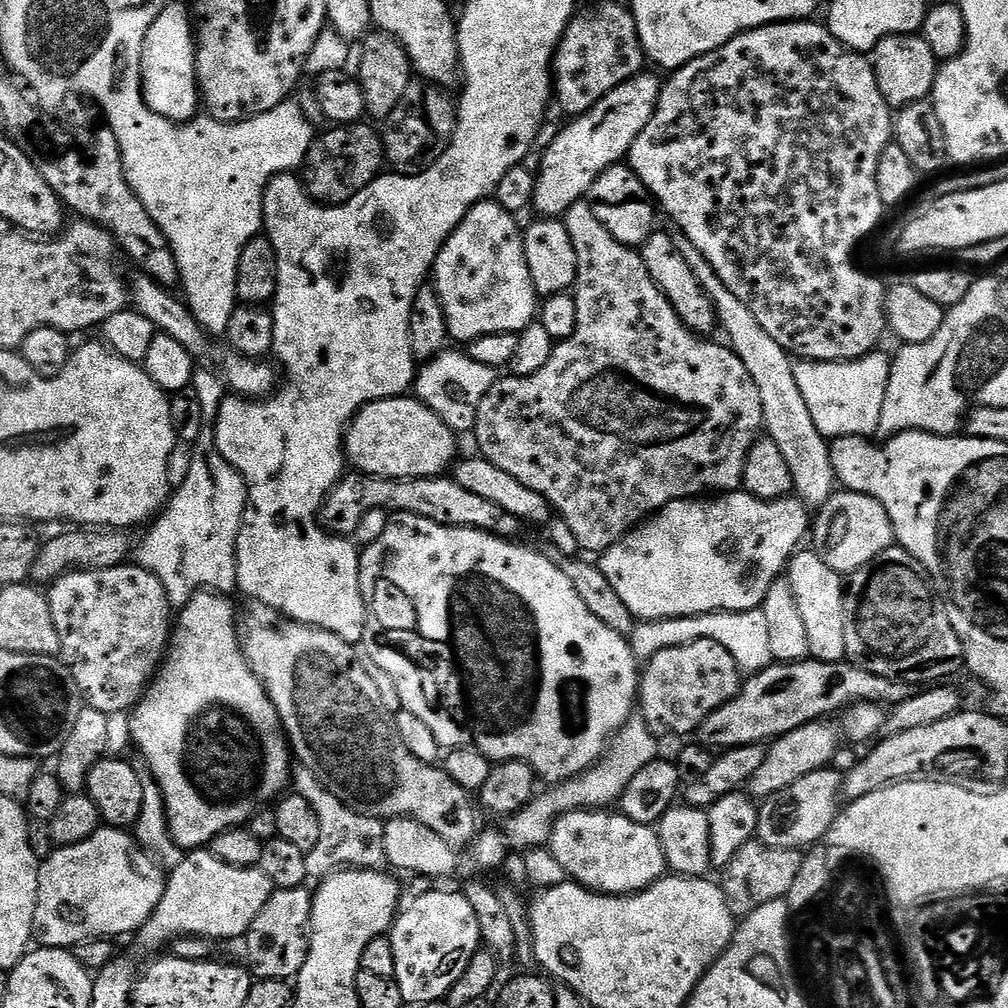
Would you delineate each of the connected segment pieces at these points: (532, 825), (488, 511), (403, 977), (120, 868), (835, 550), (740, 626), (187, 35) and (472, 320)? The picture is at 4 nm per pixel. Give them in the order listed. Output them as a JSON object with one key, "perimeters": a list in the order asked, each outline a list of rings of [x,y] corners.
{"perimeters":[[[[642,718],[629,720],[612,737],[607,753],[601,756],[600,761],[593,768],[588,769],[574,780],[566,780],[549,787],[552,788],[549,792],[541,791],[522,811],[507,819],[508,828],[505,827],[504,833],[513,849],[534,848],[541,845],[541,848],[532,849],[524,858],[526,876],[536,890],[553,888],[555,885],[567,883],[568,880],[551,849],[544,846],[552,837],[552,826],[558,817],[577,810],[604,810],[615,805],[620,795],[626,790],[626,786],[630,786],[634,774],[638,774],[642,766],[657,759],[656,740],[658,740],[657,733],[648,727],[645,720]]],[[[355,470],[349,471],[341,476],[325,498],[324,507],[320,509],[320,520],[333,536],[348,538],[354,530],[358,530],[358,522],[362,522],[365,514],[379,508],[387,508],[392,514],[409,512],[451,528],[477,528],[505,538],[519,537],[520,528],[522,529],[522,521],[514,518],[514,514],[502,510],[502,506],[494,506],[494,502],[487,498],[458,486],[458,482],[448,474],[399,480],[385,476],[367,476],[365,472]]],[[[433,890],[415,897],[411,902],[413,904],[408,909],[405,907],[397,915],[390,929],[390,939],[394,946],[394,970],[396,971],[394,978],[398,982],[398,990],[402,990],[405,1005],[432,1004],[435,1000],[443,1001],[447,997],[455,983],[466,974],[467,967],[470,966],[476,952],[481,951],[478,914],[474,914],[474,906],[470,906],[470,902],[460,890],[457,892]]],[[[100,827],[86,842],[57,847],[40,861],[38,898],[34,910],[32,935],[37,945],[46,948],[75,949],[87,940],[103,940],[139,933],[162,902],[166,872],[149,853],[136,843],[135,835],[122,828]]],[[[837,490],[819,509],[818,515],[814,520],[814,536],[816,532],[816,544],[821,558],[830,566],[830,570],[841,574],[851,574],[858,571],[862,566],[866,566],[878,554],[882,554],[886,549],[893,547],[896,535],[890,522],[890,514],[878,503],[873,496],[867,496],[861,492],[850,492],[847,490]]],[[[760,608],[745,612],[708,612],[705,616],[679,616],[673,620],[646,620],[637,623],[630,637],[632,652],[640,662],[648,661],[655,652],[660,652],[663,648],[699,640],[713,640],[718,642],[718,646],[726,646],[744,674],[755,674],[773,663],[766,614]]],[[[170,2],[154,20],[146,34],[142,50],[140,81],[144,101],[154,114],[162,114],[173,122],[197,119],[196,107],[201,107],[200,85],[196,83],[196,38],[194,16],[187,3]]],[[[495,199],[483,200],[481,204],[475,204],[470,214],[466,214],[438,254],[434,265],[434,287],[444,307],[449,337],[453,341],[461,340],[461,345],[467,346],[486,334],[519,334],[537,319],[538,297],[530,278],[530,266],[526,266],[524,234],[516,220],[517,217]]]]}

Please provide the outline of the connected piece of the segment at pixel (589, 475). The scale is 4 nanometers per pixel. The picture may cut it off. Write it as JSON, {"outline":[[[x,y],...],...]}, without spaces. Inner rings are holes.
{"outline":[[[587,199],[579,200],[570,206],[563,217],[566,231],[570,233],[570,242],[574,242],[574,254],[578,254],[578,274],[574,295],[578,306],[578,326],[570,338],[559,341],[550,354],[550,362],[538,370],[538,374],[530,374],[523,378],[497,379],[496,385],[482,398],[478,406],[478,418],[474,429],[479,455],[485,460],[494,462],[506,474],[518,478],[522,486],[530,486],[538,494],[542,494],[574,532],[585,553],[603,554],[614,542],[621,540],[627,532],[644,523],[649,516],[669,507],[681,500],[692,500],[705,494],[727,494],[737,491],[743,485],[746,458],[752,445],[761,439],[764,426],[762,414],[762,398],[758,398],[758,386],[754,386],[754,378],[750,378],[750,370],[742,366],[742,358],[733,352],[731,347],[723,343],[711,344],[708,338],[701,338],[691,332],[678,318],[674,306],[666,298],[666,294],[650,278],[644,265],[644,257],[637,249],[628,248],[594,214],[591,203]]]}

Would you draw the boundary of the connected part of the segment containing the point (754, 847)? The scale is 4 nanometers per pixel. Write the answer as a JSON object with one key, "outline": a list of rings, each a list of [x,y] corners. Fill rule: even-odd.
{"outline":[[[759,838],[746,842],[723,873],[722,887],[733,916],[743,918],[758,910],[758,906],[766,906],[766,902],[785,899],[790,886],[794,886],[794,878],[798,878],[798,870],[802,870],[803,861],[803,855],[795,848],[766,846]]]}

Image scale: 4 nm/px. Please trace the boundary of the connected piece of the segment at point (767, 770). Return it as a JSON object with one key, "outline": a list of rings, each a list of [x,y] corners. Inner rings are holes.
{"outline":[[[827,719],[813,720],[806,726],[798,726],[798,730],[790,730],[784,736],[777,736],[771,741],[764,753],[764,761],[758,774],[748,785],[747,791],[753,797],[763,798],[770,794],[778,794],[778,790],[786,790],[786,786],[798,782],[805,774],[814,774],[814,770],[822,770],[833,763],[836,751],[840,748],[841,733]],[[837,732],[837,733],[836,733]]]}

